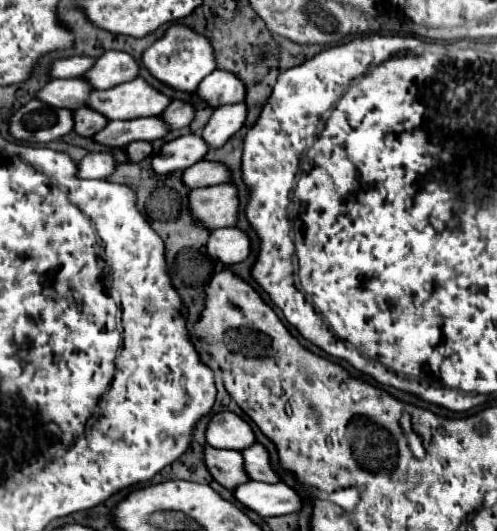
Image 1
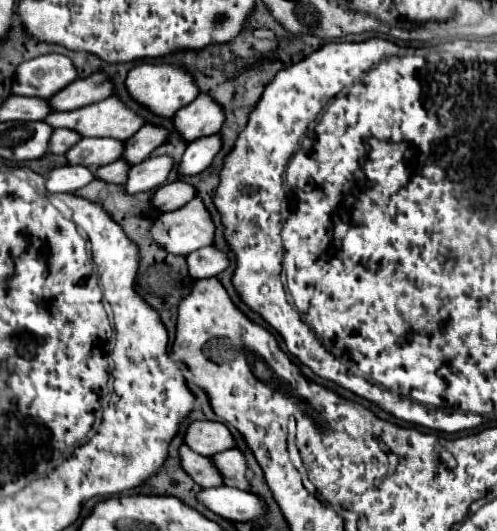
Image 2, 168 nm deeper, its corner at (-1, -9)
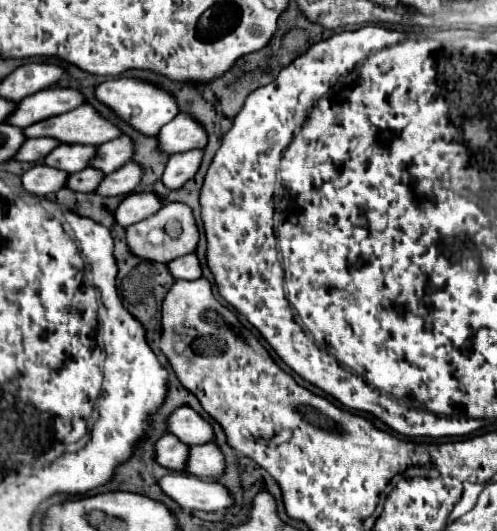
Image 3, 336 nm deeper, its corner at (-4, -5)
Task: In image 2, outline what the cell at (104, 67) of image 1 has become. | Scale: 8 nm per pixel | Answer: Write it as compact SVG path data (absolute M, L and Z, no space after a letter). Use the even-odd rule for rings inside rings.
M96 72L88 78L78 78L56 96L48 98L48 106L52 112L68 112L76 108L84 108L96 104L112 94L112 84L106 74Z

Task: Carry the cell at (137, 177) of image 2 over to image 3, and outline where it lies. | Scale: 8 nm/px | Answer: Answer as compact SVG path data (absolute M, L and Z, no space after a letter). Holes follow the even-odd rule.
M131 160L121 170L107 174L99 184L97 192L103 196L127 196L135 190L135 186L139 186L143 176L145 176L145 168Z

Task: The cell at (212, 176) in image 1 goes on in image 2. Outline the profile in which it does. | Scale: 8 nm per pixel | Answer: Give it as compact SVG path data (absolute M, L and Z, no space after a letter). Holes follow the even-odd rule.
M176 180L156 188L156 192L150 198L150 206L158 212L172 212L172 210L178 210L178 206L184 206L194 196L196 196L196 190L190 184Z

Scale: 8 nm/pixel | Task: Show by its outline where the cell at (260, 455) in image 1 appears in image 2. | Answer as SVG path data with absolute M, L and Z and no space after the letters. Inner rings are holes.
M238 448L214 454L212 462L216 462L216 468L222 470L224 486L250 490L250 484L246 480L246 460L244 460L244 454Z

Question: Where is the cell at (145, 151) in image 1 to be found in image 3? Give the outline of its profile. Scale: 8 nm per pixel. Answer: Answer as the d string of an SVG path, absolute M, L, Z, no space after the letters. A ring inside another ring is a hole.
M85 168L81 172L71 174L71 178L67 180L67 188L79 190L79 192L93 192L93 190L97 190L97 186L101 184L103 178L105 178L105 174L101 170Z

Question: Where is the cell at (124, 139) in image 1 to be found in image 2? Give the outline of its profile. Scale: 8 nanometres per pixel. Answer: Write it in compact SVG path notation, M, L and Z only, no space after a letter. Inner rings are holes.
M82 138L72 146L64 158L68 166L88 166L90 170L116 162L124 152L124 142L114 138Z

